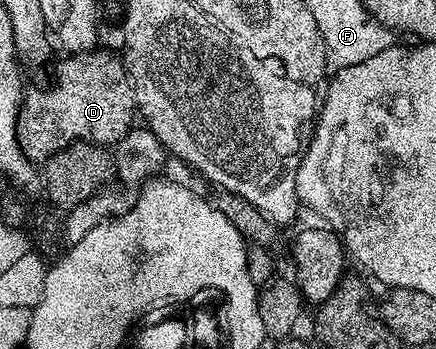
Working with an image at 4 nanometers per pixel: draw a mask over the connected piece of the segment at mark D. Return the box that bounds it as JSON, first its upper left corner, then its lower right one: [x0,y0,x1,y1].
[17,48,137,164]

